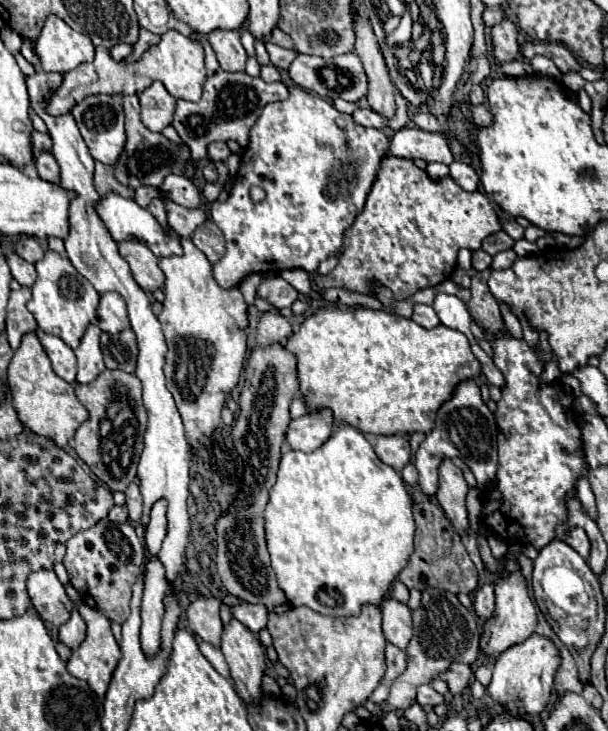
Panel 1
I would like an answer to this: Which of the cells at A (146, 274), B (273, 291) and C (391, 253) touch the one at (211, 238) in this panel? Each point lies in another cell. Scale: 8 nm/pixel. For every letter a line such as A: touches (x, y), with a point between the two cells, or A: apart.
A: apart
B: apart
C: apart

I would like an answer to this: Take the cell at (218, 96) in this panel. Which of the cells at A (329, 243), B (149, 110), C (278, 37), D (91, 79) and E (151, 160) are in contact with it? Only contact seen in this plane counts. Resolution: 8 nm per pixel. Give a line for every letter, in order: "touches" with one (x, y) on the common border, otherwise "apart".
A: touches (261, 113)
B: touches (173, 111)
C: apart
D: touches (200, 96)
E: touches (189, 157)

